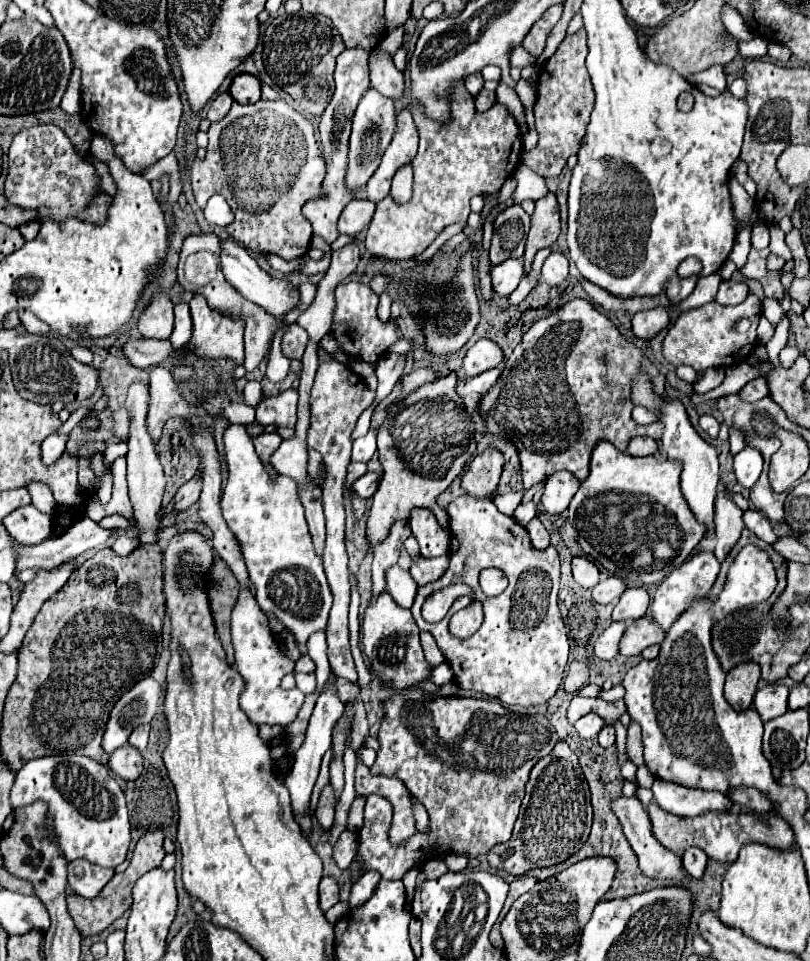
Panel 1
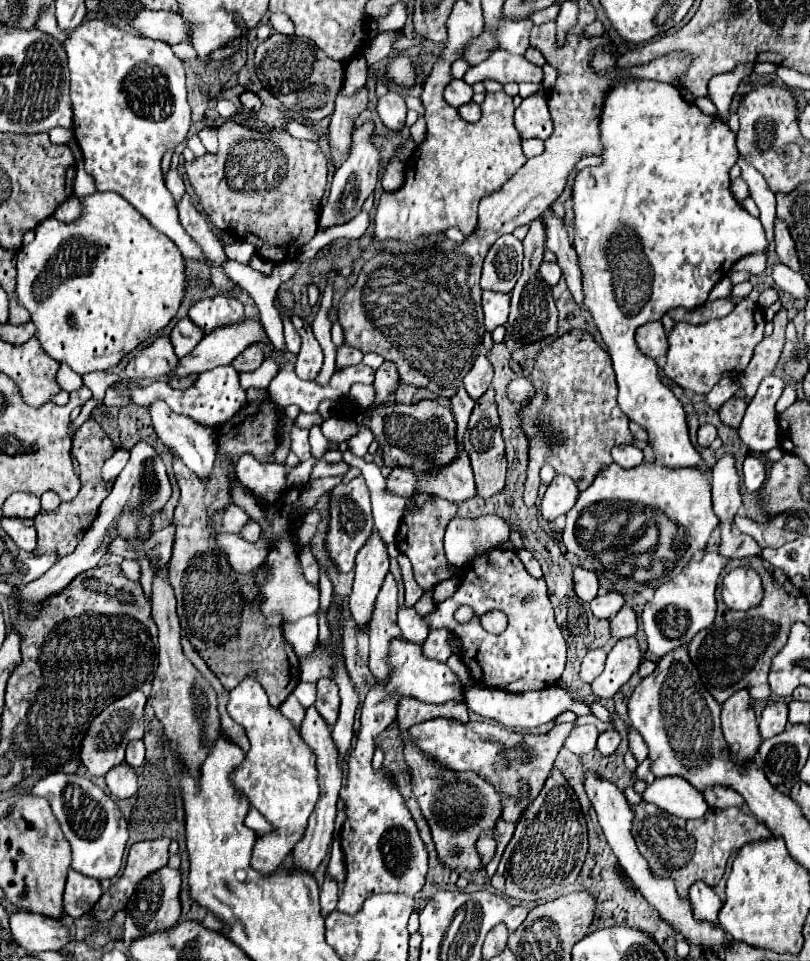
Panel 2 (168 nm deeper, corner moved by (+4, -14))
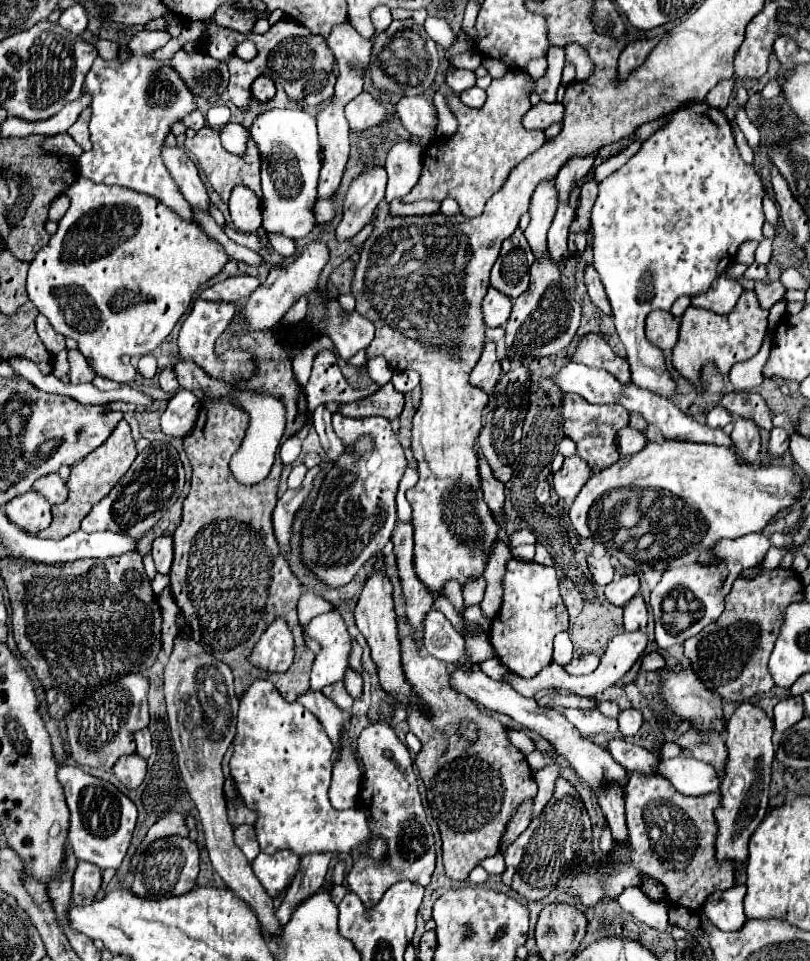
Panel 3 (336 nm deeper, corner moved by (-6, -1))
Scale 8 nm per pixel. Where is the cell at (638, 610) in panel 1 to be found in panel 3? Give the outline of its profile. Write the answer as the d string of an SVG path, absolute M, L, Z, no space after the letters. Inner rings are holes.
M638 593L636 597L630 599L630 603L624 605L624 629L626 631L644 631L646 629L646 603L642 599L642 595Z

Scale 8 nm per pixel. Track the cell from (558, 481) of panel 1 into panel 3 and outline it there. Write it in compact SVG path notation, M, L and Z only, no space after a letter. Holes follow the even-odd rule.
M578 455L566 457L560 471L554 473L554 491L566 503L572 503L590 479L590 467Z

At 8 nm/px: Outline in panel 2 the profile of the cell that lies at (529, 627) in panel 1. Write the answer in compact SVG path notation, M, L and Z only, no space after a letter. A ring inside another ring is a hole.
M490 548L472 558L470 564L462 566L460 584L454 596L442 604L436 604L436 608L426 614L424 620L430 624L430 630L446 628L452 636L458 638L462 662L476 686L500 688L504 692L520 694L528 690L550 688L564 672L566 642L554 620L554 608L548 598L546 582L544 578L536 580L526 572L516 550ZM462 604L472 606L476 614L466 624L460 624L454 618L454 612ZM490 610L502 610L508 616L508 626L498 636L488 634L478 622L478 616Z

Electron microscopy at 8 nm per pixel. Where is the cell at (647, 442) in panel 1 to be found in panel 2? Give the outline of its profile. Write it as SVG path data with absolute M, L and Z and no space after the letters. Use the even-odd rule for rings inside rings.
M614 446L612 448L612 458L622 468L632 468L632 466L638 466L638 464L644 462L642 450L638 450L636 446Z

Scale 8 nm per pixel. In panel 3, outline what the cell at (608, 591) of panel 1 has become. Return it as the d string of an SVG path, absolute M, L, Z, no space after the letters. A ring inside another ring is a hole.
M624 575L622 579L618 581L612 581L604 587L604 593L606 597L614 603L614 605L626 605L640 589L640 581L636 575Z

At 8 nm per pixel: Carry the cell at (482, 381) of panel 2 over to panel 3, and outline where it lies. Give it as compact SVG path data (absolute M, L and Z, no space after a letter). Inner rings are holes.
M486 341L482 347L482 355L470 373L470 383L474 387L480 387L486 393L490 393L494 389L494 385L498 383L498 379L500 379L500 363L496 357L496 347L494 347L494 343Z

